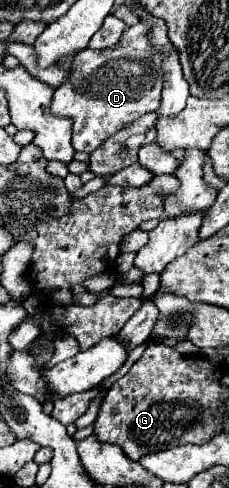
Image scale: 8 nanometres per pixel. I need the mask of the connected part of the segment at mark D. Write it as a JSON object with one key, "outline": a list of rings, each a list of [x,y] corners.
{"outline":[[[139,22],[123,32],[123,38],[117,46],[103,50],[85,48],[83,52],[75,54],[75,60],[71,64],[71,78],[61,88],[55,90],[51,112],[73,120],[73,140],[71,140],[73,148],[77,152],[89,154],[95,148],[99,148],[109,136],[119,132],[125,124],[137,120],[147,112],[155,112],[161,102],[161,90],[163,90],[163,68],[159,64],[159,56],[155,56],[155,48],[151,48],[147,36],[147,24]]]}

